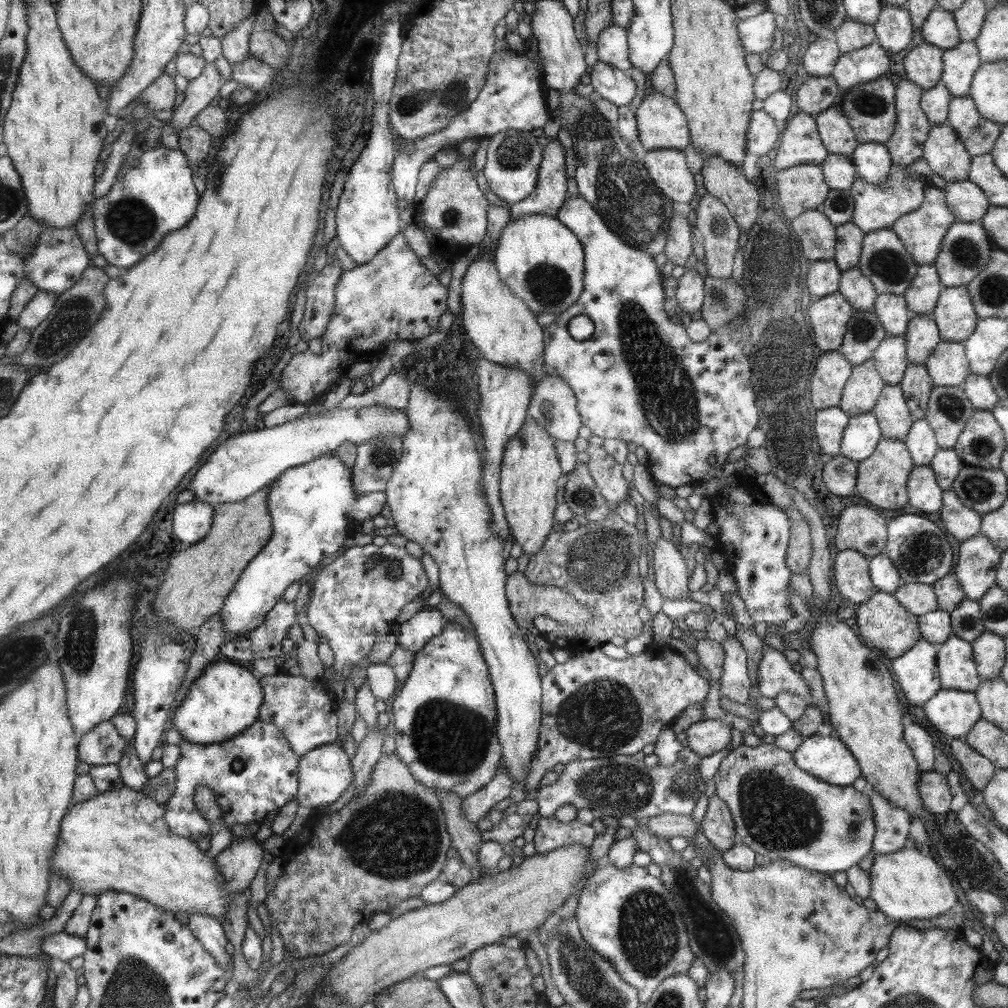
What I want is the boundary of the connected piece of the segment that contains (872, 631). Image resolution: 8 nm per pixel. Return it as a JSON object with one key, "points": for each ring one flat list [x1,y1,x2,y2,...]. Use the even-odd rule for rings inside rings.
{"points":[[876,590,870,600,858,606,854,615,864,640,870,642,874,648,878,648,878,651,884,653,890,660,907,653,922,638,919,617,904,607,895,595]]}

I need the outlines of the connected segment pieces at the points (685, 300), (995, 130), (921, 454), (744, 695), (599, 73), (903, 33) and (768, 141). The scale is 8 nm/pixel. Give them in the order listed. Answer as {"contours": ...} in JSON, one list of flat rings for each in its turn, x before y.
{"contours":[[[693,267,693,269,686,270,677,281,675,298,679,312,691,316,702,308,705,297,705,279]],[[968,95,951,99,948,124,958,132,972,157,990,153,1000,136,1000,124,984,118,975,105,975,99]],[[925,419,916,421,904,442,911,452,915,467,931,465,940,450,935,433]],[[728,635,721,645,725,652,725,659,719,679,720,692,732,702,748,704,753,682,747,669,747,652,736,636]],[[597,61,590,68,588,82,594,87,594,94,613,102,617,107,626,106,636,96,636,85,629,72]],[[884,6,875,24,879,45,892,54,904,50,912,42,912,23,911,12,906,7]],[[764,109,752,113,751,131,747,132,747,149,757,157,767,156,770,150,776,148,780,131]]]}

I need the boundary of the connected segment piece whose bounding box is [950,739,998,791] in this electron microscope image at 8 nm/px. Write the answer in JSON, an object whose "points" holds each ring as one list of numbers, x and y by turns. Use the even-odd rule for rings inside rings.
{"points":[[954,739,950,744,952,754,959,762,962,770,973,784,973,789,983,791,994,778,998,768,995,763,980,753,973,747,968,746,964,740]]}

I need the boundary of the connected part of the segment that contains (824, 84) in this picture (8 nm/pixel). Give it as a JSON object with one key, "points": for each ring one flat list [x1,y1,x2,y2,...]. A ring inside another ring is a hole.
{"points":[[812,77,796,92,796,102,799,110,806,114,820,114,824,110,837,104,836,96,841,98,842,88,836,80,830,77],[840,92,840,96,838,96]]}

